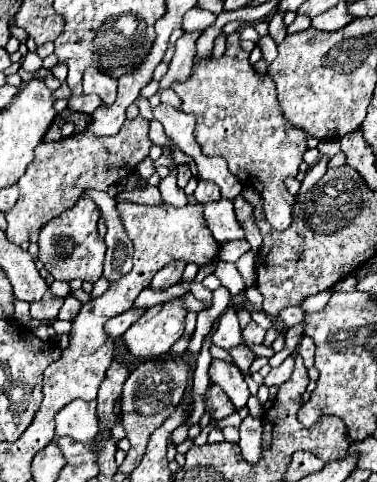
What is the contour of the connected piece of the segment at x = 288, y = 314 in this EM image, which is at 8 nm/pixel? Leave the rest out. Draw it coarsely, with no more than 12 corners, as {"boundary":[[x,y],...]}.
{"boundary":[[299,306],[281,311],[279,316],[289,329],[303,321]]}

